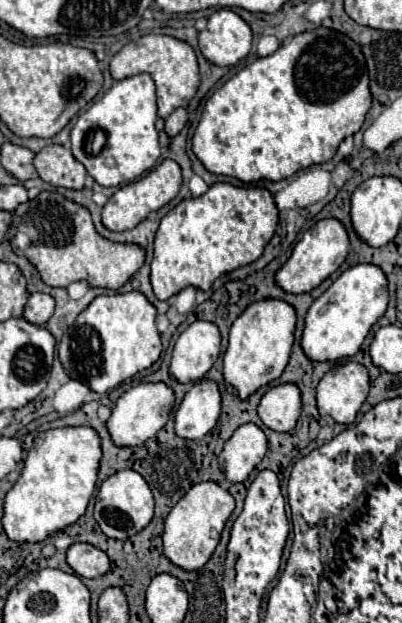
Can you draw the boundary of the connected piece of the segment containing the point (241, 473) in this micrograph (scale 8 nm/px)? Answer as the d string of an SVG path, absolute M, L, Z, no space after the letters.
M246 423L240 425L234 435L226 441L220 461L222 471L230 483L242 483L252 469L262 461L266 453L266 435L264 431L254 425Z

